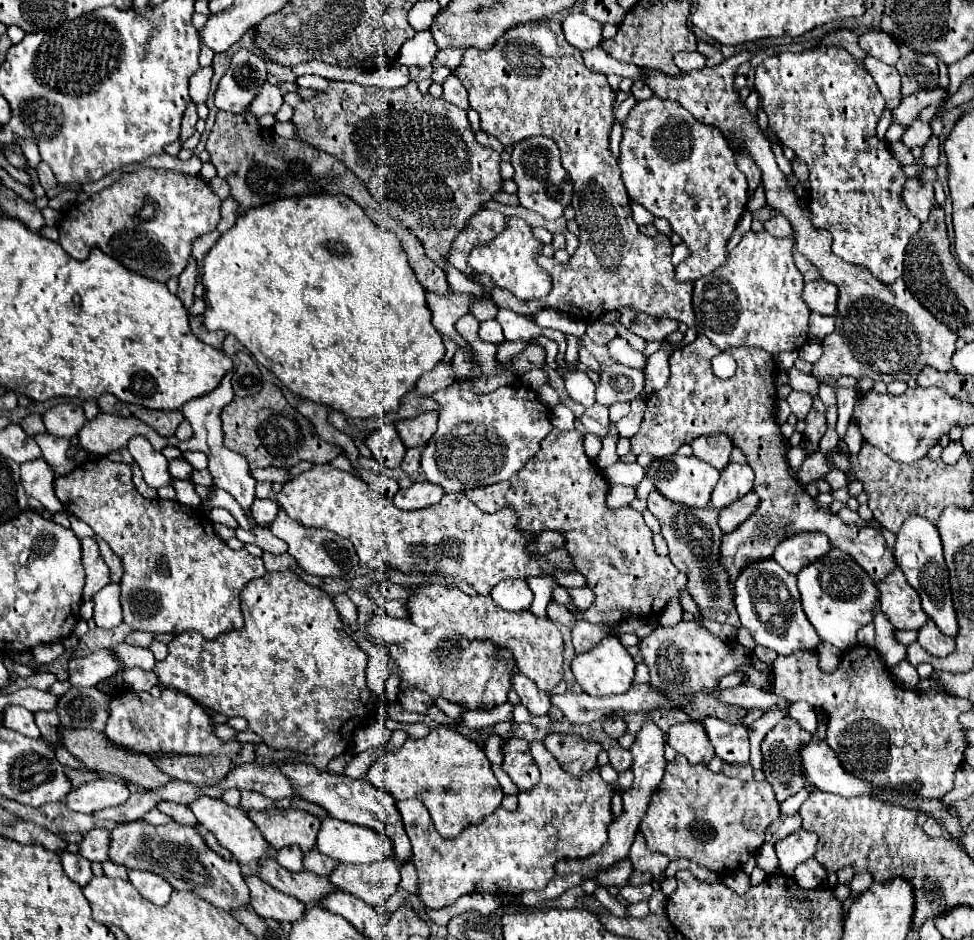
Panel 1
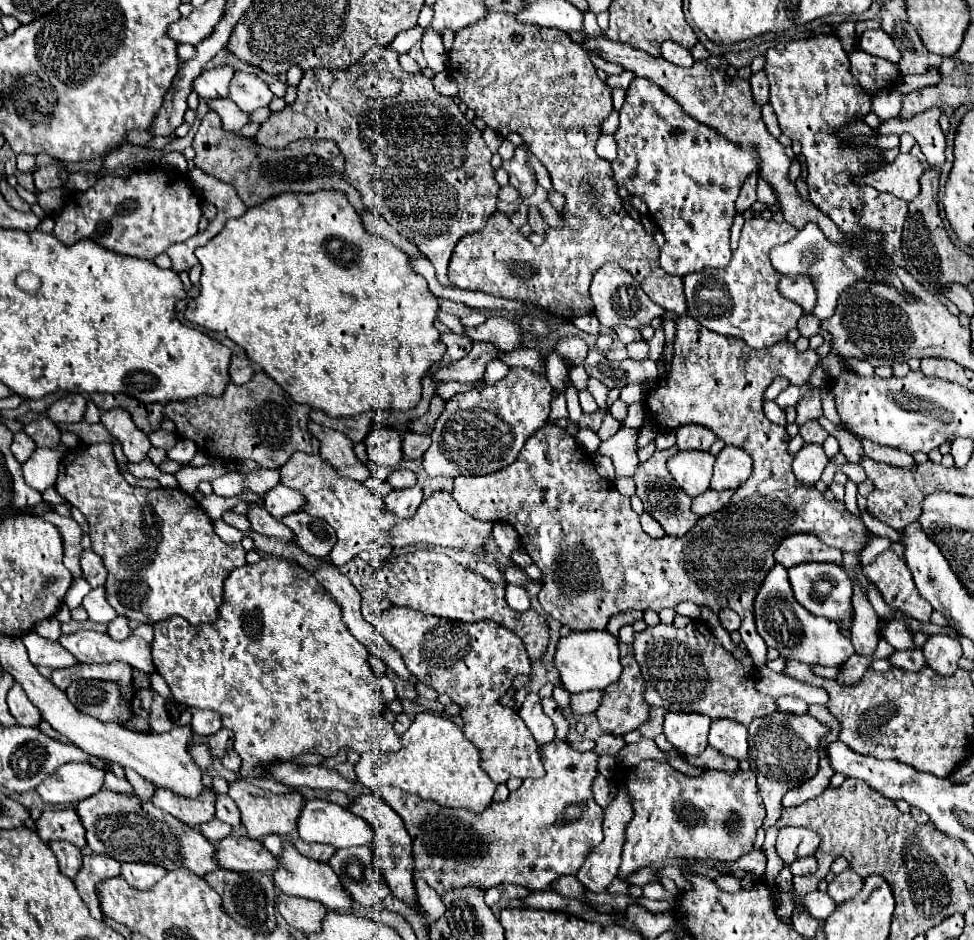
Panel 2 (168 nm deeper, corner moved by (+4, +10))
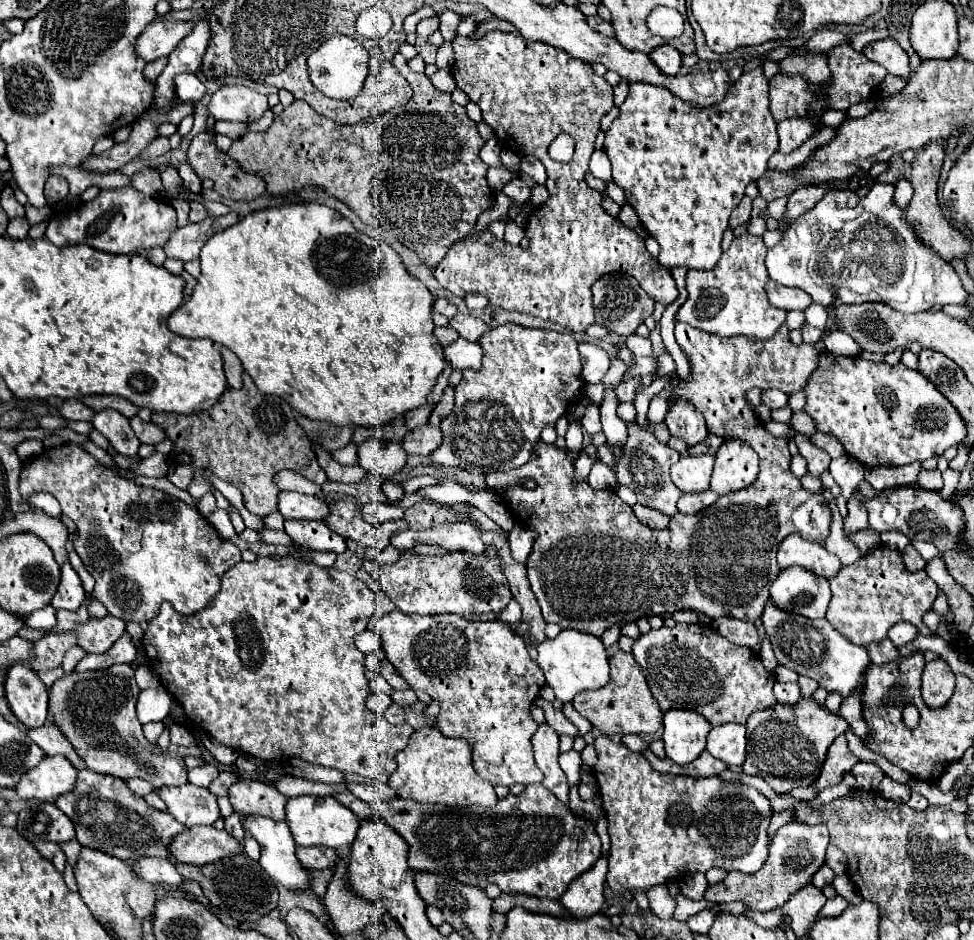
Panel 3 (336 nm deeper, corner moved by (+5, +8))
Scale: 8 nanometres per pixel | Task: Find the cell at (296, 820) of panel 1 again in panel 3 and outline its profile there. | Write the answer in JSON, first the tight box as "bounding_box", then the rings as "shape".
{"bounding_box":[229,779,287,821],"shape":[[[241,779],[229,787],[229,801],[233,809],[243,815],[263,815],[273,821],[285,821],[287,797],[281,795],[275,787],[255,779]]]}

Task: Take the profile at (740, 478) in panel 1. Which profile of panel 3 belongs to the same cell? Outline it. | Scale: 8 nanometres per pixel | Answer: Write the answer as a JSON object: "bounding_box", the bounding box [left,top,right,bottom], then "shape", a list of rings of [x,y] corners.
{"bounding_box":[711,441,759,495],"shape":[[[725,441],[715,455],[715,469],[711,477],[711,491],[727,495],[749,487],[759,473],[755,451],[743,441]]]}

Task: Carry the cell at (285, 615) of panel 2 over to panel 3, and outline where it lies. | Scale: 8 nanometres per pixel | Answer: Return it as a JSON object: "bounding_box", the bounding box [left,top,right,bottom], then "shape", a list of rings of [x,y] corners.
{"bounding_box":[143,555,413,785],"shape":[[[291,555],[281,557],[281,559],[259,557],[253,563],[241,561],[235,567],[231,567],[223,575],[221,591],[211,601],[211,607],[199,611],[197,615],[183,617],[179,613],[175,613],[175,609],[169,607],[169,603],[163,603],[163,607],[159,609],[159,615],[149,621],[149,629],[145,631],[145,637],[143,637],[143,647],[149,657],[149,665],[155,667],[157,675],[161,677],[163,687],[181,703],[187,717],[193,723],[197,723],[201,729],[205,729],[211,737],[215,737],[219,743],[231,745],[237,751],[247,751],[249,755],[259,757],[263,761],[284,762],[291,757],[301,757],[305,761],[311,761],[311,763],[317,763],[323,767],[333,767],[343,773],[351,773],[351,783],[365,785],[368,782],[364,780],[365,778],[361,778],[361,775],[381,781],[395,771],[395,767],[397,767],[395,753],[407,747],[409,737],[413,733],[411,727],[409,727],[409,731],[403,731],[403,725],[391,725],[385,719],[377,717],[367,707],[367,697],[371,695],[371,689],[369,689],[369,681],[365,677],[365,673],[367,673],[365,655],[355,647],[355,635],[367,627],[373,611],[375,611],[375,593],[363,581],[359,581],[357,577],[353,577],[345,571],[339,571],[335,567],[323,569],[313,563],[297,561]]]}

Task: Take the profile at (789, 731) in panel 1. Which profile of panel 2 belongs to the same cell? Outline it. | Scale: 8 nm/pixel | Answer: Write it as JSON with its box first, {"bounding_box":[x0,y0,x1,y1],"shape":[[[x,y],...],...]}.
{"bounding_box":[748,711,830,829],"shape":[[[774,711],[764,717],[756,717],[756,721],[748,727],[748,763],[750,771],[758,777],[758,789],[766,805],[766,821],[764,829],[772,827],[782,811],[782,797],[786,791],[802,785],[812,779],[818,771],[818,747],[820,741],[830,733],[830,727],[820,723],[810,713],[784,713]]]}

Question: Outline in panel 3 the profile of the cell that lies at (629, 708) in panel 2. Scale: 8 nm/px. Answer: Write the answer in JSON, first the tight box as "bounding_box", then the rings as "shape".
{"bounding_box":[573,651,661,735],"shape":[[[619,651],[609,657],[611,681],[597,691],[581,691],[573,699],[573,707],[603,735],[627,735],[627,733],[655,733],[661,729],[661,709],[653,699],[645,675],[631,653]]]}

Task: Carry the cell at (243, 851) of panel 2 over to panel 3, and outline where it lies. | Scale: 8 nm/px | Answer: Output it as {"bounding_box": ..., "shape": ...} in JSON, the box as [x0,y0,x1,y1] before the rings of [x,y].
{"bounding_box":[171,827,241,865],"shape":[[[191,827],[173,839],[171,853],[181,863],[207,865],[239,855],[241,843],[227,831],[217,831],[215,827]]]}

